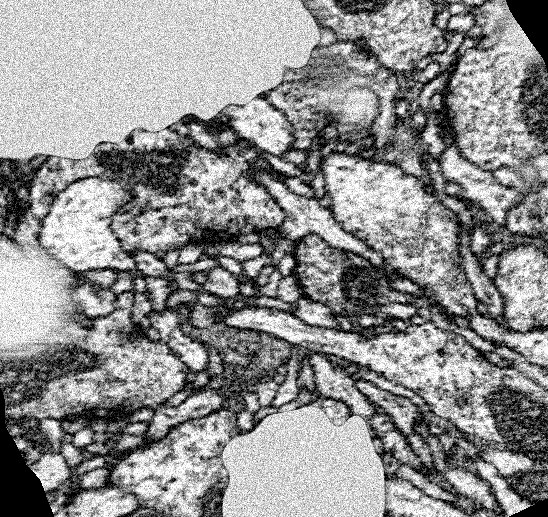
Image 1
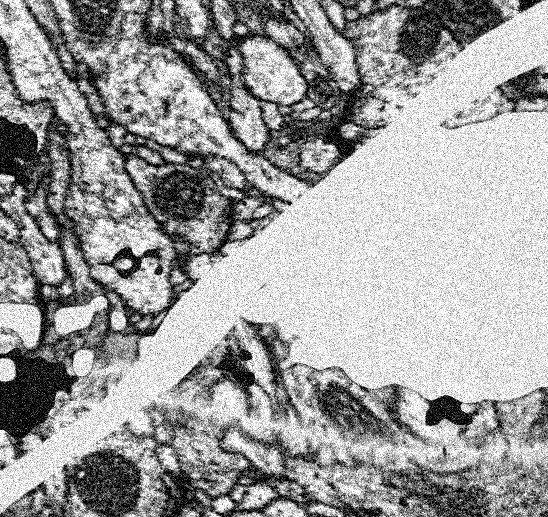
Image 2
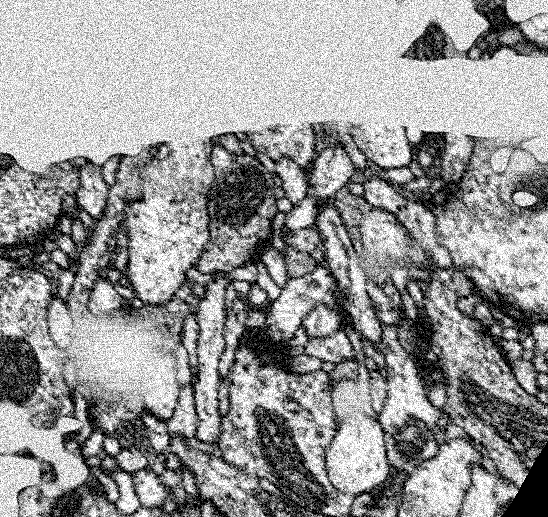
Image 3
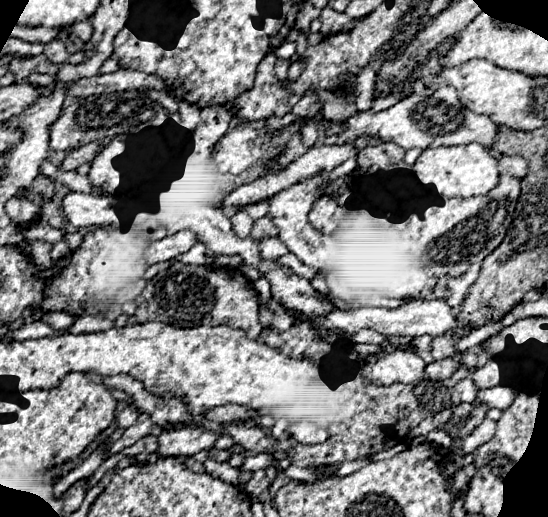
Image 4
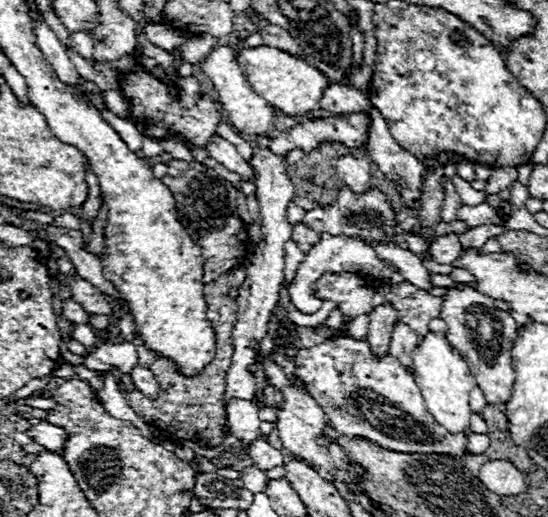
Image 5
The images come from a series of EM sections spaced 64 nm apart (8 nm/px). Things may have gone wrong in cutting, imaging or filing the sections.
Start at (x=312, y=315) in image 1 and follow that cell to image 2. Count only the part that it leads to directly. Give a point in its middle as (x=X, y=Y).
(x=231, y=176)

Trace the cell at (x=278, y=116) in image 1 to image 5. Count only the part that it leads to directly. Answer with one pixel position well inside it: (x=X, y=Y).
(x=245, y=422)

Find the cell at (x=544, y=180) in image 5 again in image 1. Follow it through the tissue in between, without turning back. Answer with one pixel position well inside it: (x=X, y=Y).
(x=49, y=472)

